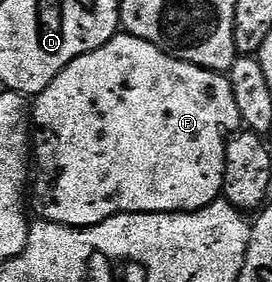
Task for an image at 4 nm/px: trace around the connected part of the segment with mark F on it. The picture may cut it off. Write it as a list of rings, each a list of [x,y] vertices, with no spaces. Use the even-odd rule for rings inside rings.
[[[125,32],[115,34],[112,40],[108,40],[108,44],[104,44],[100,48],[96,48],[92,52],[88,52],[84,56],[80,56],[76,60],[72,60],[72,64],[68,64],[60,72],[60,76],[56,76],[56,80],[52,80],[52,84],[48,84],[48,88],[44,88],[44,92],[36,95],[32,102],[32,177],[28,182],[28,194],[32,199],[34,197],[34,206],[32,202],[32,210],[34,210],[39,219],[48,222],[59,222],[65,226],[95,226],[104,220],[108,220],[117,214],[180,214],[192,210],[202,210],[208,204],[219,201],[222,198],[222,185],[224,184],[224,168],[226,167],[226,143],[228,139],[242,126],[242,117],[240,116],[240,108],[236,108],[236,96],[232,96],[232,84],[229,77],[225,73],[217,70],[205,70],[196,64],[188,64],[184,60],[172,57],[171,54],[165,54],[160,48],[156,48],[156,44],[148,44],[148,40],[140,40],[136,36]]]

